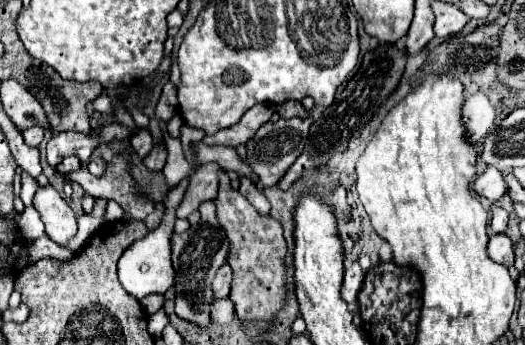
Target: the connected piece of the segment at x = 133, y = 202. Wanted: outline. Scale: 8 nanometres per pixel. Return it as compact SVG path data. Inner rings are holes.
M114 157L112 163L108 163L108 169L102 177L94 177L88 173L86 167L80 167L78 171L64 175L68 181L78 183L86 189L92 197L104 197L114 199L126 213L134 215L134 219L144 220L155 209L153 201L142 199L134 189L134 179L128 173L128 157Z

